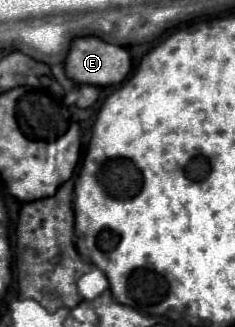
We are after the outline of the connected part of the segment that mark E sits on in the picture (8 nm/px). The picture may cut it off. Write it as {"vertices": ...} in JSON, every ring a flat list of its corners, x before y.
{"vertices":[[96,36,76,38,66,58,66,74,76,84,120,84,130,72,130,54]]}

